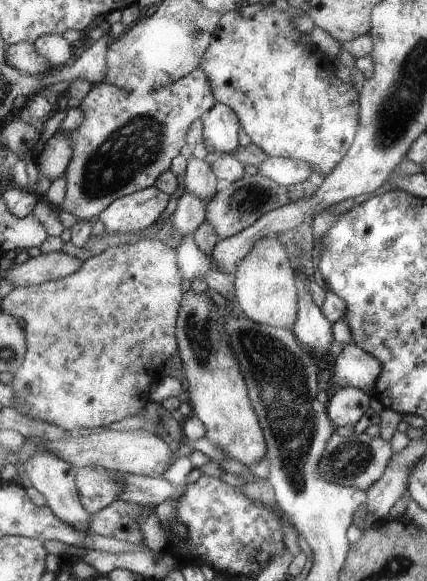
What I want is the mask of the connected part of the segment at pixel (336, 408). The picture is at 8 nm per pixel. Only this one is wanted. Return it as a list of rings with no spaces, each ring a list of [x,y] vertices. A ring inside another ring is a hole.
[[[346,386],[338,389],[327,402],[330,419],[337,427],[354,427],[368,411],[372,397],[374,393],[371,395],[369,391],[359,387]]]

